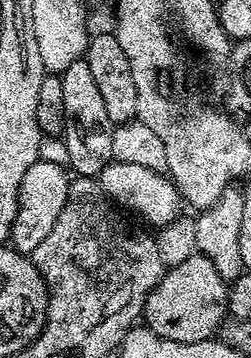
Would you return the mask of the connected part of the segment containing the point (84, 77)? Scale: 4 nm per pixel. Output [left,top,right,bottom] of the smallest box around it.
[60,57,116,177]

